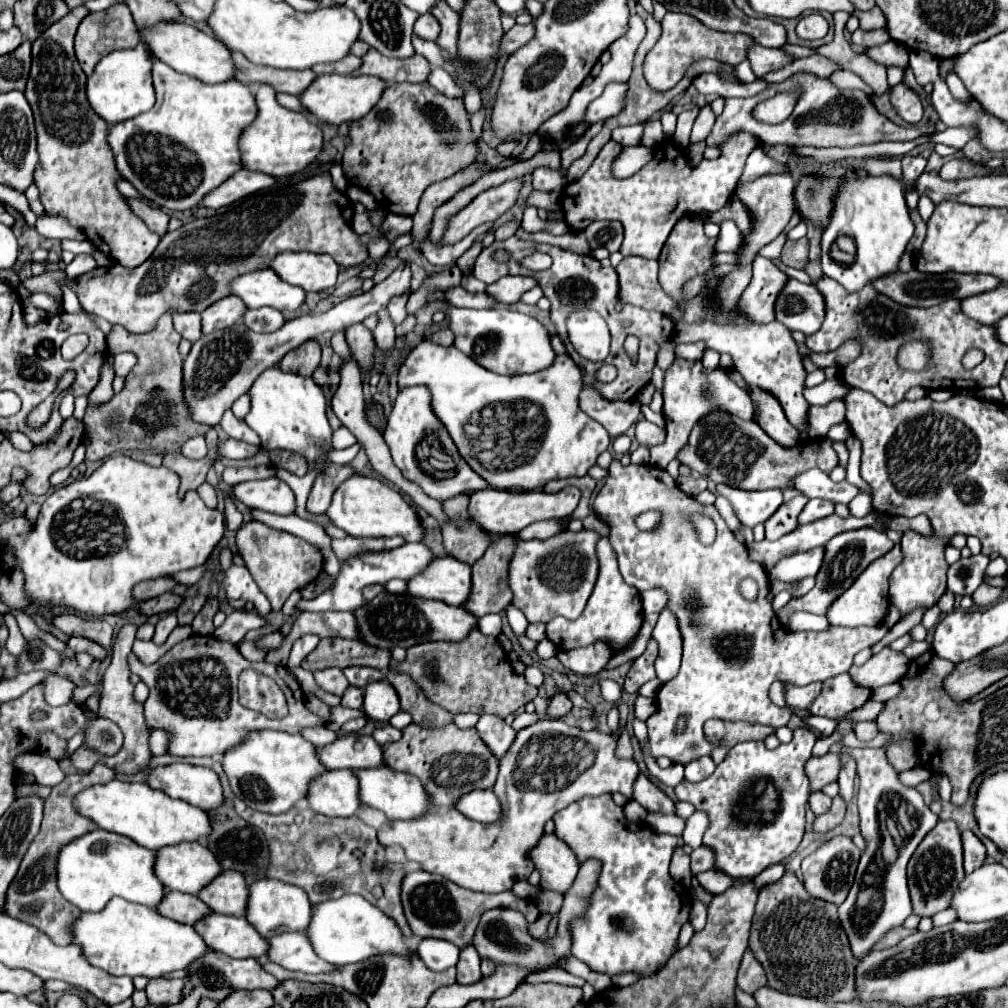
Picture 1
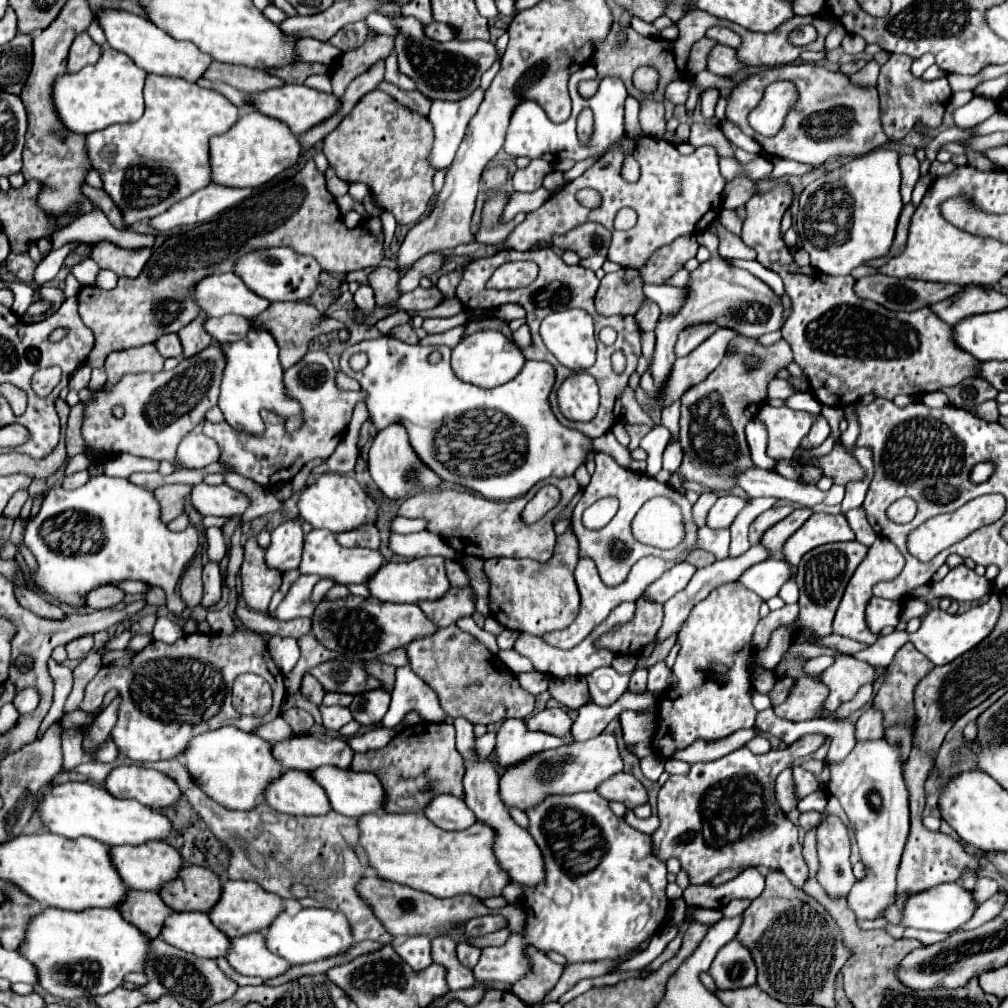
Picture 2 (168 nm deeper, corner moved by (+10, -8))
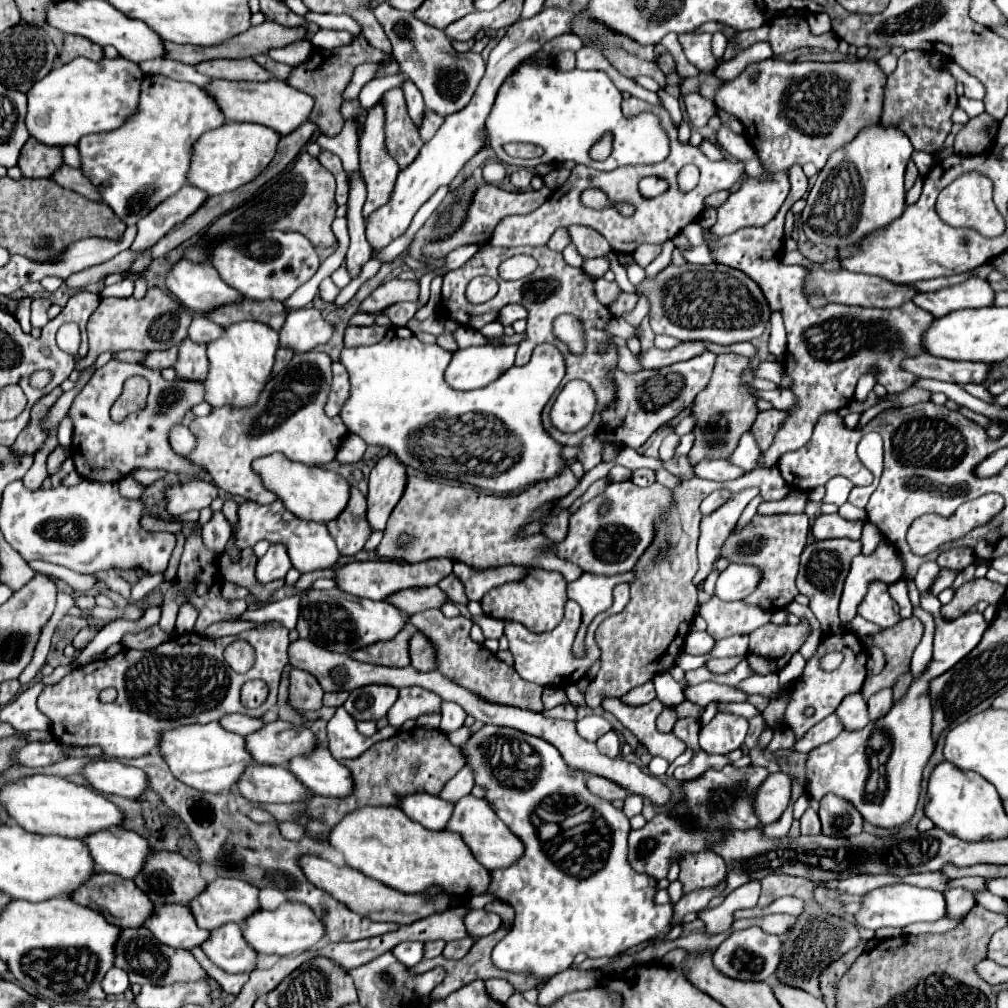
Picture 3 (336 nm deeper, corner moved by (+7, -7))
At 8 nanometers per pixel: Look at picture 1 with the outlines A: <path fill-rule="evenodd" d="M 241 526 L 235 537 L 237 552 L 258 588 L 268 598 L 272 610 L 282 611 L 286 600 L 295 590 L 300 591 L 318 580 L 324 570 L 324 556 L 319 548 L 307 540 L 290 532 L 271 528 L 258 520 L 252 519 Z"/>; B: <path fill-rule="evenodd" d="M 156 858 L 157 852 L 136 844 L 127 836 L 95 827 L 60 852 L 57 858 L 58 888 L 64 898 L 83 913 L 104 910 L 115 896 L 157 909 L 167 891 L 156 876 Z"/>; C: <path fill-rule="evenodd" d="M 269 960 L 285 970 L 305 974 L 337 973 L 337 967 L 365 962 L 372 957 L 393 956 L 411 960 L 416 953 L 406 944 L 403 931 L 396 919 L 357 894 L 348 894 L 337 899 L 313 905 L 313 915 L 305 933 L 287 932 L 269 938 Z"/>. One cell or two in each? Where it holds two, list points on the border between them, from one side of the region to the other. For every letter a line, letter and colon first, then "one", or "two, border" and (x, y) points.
A: one
B: one
C: two, border (305, 933), (313, 950), (325, 961), (334, 963), (337, 966)

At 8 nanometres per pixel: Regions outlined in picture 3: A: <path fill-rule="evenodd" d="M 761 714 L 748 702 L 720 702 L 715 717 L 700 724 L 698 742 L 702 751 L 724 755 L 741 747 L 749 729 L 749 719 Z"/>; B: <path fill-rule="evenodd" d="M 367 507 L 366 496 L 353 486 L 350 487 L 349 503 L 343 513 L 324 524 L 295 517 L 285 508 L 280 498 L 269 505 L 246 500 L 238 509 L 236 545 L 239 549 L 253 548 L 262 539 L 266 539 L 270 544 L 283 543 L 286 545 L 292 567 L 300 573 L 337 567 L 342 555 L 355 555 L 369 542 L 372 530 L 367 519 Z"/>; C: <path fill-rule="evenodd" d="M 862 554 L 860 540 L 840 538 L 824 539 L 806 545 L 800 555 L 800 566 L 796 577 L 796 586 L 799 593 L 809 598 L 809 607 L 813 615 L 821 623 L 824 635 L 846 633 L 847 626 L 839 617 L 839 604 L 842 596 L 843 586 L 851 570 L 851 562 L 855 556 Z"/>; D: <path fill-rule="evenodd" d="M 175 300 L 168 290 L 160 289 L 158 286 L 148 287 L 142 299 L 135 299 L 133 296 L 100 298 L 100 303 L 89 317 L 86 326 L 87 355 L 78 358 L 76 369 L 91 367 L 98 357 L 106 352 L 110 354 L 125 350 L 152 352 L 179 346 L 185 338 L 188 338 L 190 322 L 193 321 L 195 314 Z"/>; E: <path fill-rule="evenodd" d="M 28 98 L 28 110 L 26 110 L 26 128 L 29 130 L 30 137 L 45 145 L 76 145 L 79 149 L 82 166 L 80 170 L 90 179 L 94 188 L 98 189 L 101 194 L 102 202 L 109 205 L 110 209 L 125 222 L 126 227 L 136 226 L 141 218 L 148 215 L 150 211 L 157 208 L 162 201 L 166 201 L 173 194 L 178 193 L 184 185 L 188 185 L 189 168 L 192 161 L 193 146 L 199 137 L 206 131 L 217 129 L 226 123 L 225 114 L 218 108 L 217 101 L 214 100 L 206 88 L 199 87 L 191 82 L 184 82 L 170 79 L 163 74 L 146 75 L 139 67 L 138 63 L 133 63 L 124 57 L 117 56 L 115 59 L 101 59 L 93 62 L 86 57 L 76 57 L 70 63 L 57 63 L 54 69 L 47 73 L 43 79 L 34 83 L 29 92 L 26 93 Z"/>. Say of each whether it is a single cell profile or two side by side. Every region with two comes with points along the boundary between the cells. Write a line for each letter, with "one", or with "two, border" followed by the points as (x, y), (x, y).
A: two, border (718, 712), (724, 710), (732, 711), (748, 719)
B: two, border (324, 524), (336, 548), (342, 554)
C: one
D: one
E: two, border (144, 74), (136, 111), (112, 130), (85, 134), (76, 146)

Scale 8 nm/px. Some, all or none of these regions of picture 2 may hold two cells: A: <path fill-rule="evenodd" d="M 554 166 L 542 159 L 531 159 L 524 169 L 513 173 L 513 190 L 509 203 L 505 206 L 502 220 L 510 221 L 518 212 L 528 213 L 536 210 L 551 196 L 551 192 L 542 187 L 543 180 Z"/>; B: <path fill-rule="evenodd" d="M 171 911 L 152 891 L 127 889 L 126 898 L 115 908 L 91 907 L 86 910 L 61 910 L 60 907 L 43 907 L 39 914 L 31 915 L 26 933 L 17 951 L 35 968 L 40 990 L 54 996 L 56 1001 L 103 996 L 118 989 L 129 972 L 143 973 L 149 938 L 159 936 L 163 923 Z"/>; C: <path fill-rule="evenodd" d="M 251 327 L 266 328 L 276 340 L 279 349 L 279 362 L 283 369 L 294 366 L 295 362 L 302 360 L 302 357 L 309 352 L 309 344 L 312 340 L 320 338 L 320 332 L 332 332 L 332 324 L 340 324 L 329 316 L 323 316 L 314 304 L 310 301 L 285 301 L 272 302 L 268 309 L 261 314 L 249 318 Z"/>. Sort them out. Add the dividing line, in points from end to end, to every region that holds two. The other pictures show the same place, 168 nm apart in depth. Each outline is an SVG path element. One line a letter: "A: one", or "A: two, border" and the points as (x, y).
A: two, border (541, 187), (527, 192), (514, 192)
B: two, border (114, 908), (122, 917), (149, 937)
C: one

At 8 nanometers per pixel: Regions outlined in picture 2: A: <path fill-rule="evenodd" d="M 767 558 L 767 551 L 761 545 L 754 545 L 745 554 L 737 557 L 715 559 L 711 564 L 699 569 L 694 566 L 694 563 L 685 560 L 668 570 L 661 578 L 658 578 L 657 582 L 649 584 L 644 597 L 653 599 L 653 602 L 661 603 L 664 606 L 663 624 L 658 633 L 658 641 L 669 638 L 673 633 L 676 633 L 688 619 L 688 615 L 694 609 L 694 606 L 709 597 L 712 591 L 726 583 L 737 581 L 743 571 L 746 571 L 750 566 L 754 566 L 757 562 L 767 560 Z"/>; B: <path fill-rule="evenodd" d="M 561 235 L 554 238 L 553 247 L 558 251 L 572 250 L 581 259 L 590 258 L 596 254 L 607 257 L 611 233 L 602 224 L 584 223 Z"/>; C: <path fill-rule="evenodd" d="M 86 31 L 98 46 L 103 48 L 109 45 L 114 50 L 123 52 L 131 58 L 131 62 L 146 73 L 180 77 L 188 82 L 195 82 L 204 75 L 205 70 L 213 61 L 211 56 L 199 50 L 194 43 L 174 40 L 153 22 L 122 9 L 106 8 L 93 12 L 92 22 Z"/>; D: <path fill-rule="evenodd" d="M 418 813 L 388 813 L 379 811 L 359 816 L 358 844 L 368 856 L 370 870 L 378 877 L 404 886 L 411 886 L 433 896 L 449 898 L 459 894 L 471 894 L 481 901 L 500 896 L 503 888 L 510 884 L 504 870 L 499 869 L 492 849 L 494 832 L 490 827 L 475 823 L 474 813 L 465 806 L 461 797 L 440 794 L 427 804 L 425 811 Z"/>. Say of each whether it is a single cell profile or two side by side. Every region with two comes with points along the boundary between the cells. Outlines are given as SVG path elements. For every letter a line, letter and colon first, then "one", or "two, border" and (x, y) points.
A: two, border (697, 569), (690, 580), (663, 604)
B: one
C: two, border (93, 18), (102, 30), (107, 44)
D: two, border (424, 813), (435, 825), (442, 829), (461, 830), (475, 823)

